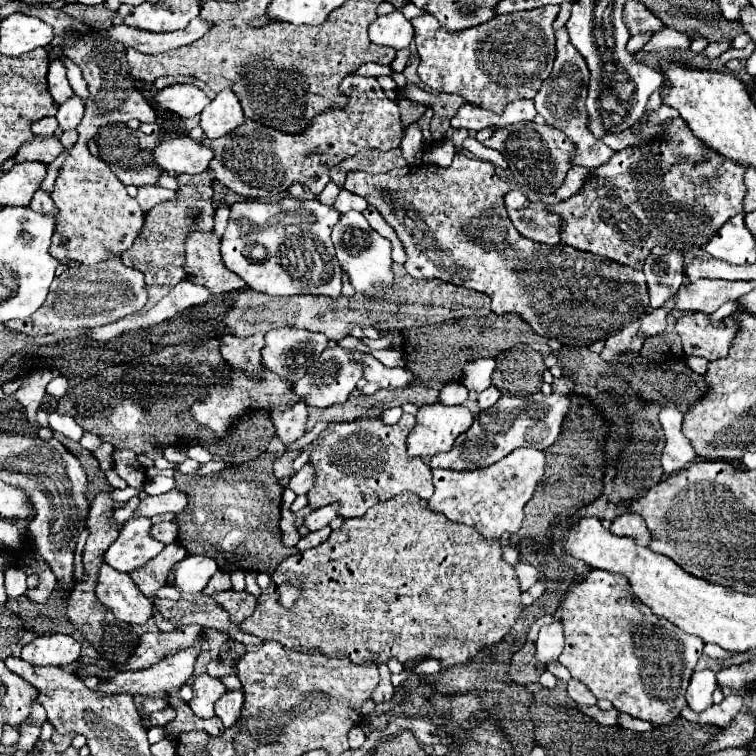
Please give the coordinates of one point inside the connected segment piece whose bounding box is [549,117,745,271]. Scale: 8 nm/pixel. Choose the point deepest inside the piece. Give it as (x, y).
(674, 191)

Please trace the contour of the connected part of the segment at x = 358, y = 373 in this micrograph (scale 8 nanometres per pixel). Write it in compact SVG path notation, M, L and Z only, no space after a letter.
M337 345L337 347L325 349L321 353L315 367L311 371L307 371L307 375L303 375L293 385L293 391L309 407L329 407L329 405L335 405L335 403L343 403L347 399L347 395L357 387L357 379L361 379L361 377L363 377L363 365L355 363L351 359L349 349L343 349L343 347Z

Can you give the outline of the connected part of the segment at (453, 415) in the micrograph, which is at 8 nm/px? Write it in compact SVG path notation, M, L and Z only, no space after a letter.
M433 403L425 405L417 413L417 425L407 437L407 453L417 455L417 457L433 457L435 453L449 451L453 447L453 441L457 435L467 431L473 423L473 413L465 405L443 405L443 403Z

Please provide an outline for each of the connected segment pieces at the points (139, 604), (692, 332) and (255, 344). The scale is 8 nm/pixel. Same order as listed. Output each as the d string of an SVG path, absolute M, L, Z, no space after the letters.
M103 565L95 593L103 605L113 609L119 621L139 625L151 617L153 603L139 591L129 573L119 573L113 567Z
M691 311L677 319L675 331L679 333L683 351L687 355L715 361L727 355L735 335L739 333L739 323L735 323L733 317L711 321L707 313Z
M225 333L221 337L221 355L223 359L233 365L239 371L247 371L247 375L251 379L255 379L259 383L261 379L261 349L263 349L263 333L251 335L251 337L235 337Z

